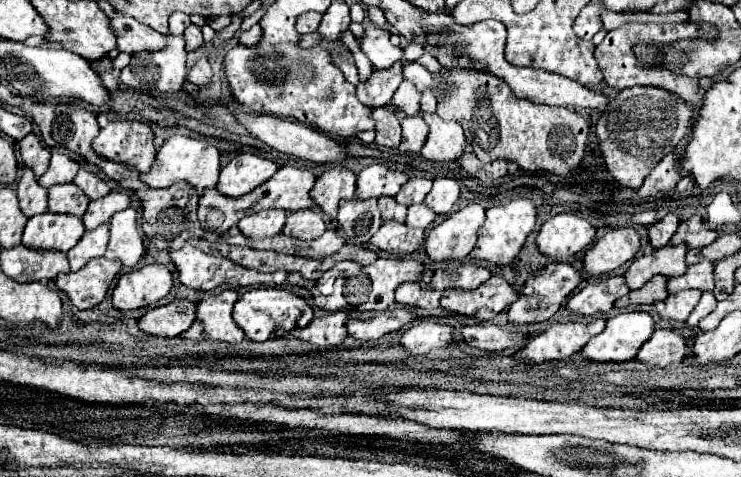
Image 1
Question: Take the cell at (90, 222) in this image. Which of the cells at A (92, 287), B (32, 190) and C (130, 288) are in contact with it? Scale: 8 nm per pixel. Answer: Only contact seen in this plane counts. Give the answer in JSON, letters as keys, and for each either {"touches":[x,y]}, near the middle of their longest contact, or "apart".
{"A":"apart","B":"apart","C":"apart"}

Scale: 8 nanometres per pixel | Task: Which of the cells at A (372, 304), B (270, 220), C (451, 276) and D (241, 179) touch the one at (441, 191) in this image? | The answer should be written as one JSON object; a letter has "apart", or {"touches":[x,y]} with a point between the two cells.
{"A":"apart","B":"apart","C":"apart","D":"apart"}

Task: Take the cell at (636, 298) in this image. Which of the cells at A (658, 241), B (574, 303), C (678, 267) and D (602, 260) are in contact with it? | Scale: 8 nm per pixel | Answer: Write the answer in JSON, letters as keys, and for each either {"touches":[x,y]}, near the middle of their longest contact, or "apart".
{"A":"apart","B":{"touches":[621,296]},"C":{"touches":[649,280]},"D":"apart"}

